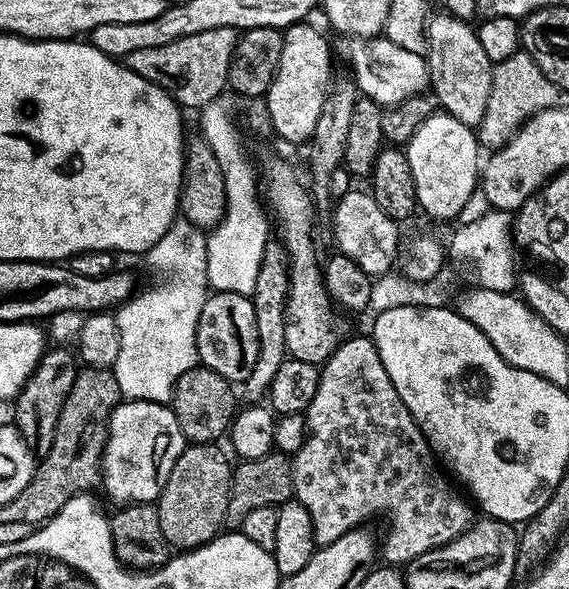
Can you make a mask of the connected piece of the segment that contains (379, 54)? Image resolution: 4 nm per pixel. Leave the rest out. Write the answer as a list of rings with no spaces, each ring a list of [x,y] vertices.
[[[346,38],[343,44],[336,48],[336,52],[343,56],[350,63],[354,71],[354,80],[363,97],[367,100],[375,100],[380,106],[399,104],[402,100],[408,99],[418,93],[425,93],[428,88],[428,77],[423,57],[412,50],[404,50],[404,46],[396,46],[396,42],[385,38]]]

